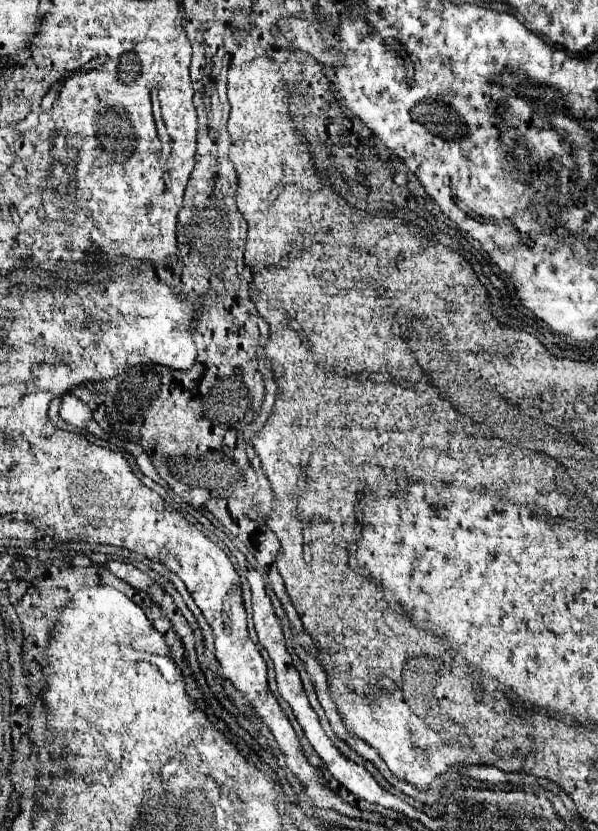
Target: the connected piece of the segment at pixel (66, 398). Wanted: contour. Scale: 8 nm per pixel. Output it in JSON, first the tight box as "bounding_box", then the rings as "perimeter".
{"bounding_box":[59,393,109,439],"perimeter":[[[69,393],[63,395],[63,399],[61,399],[61,411],[59,411],[59,415],[69,425],[73,425],[73,427],[77,427],[81,431],[89,431],[97,439],[109,439],[109,435],[95,423],[91,409],[81,399],[77,399],[77,397],[69,395]]]}

